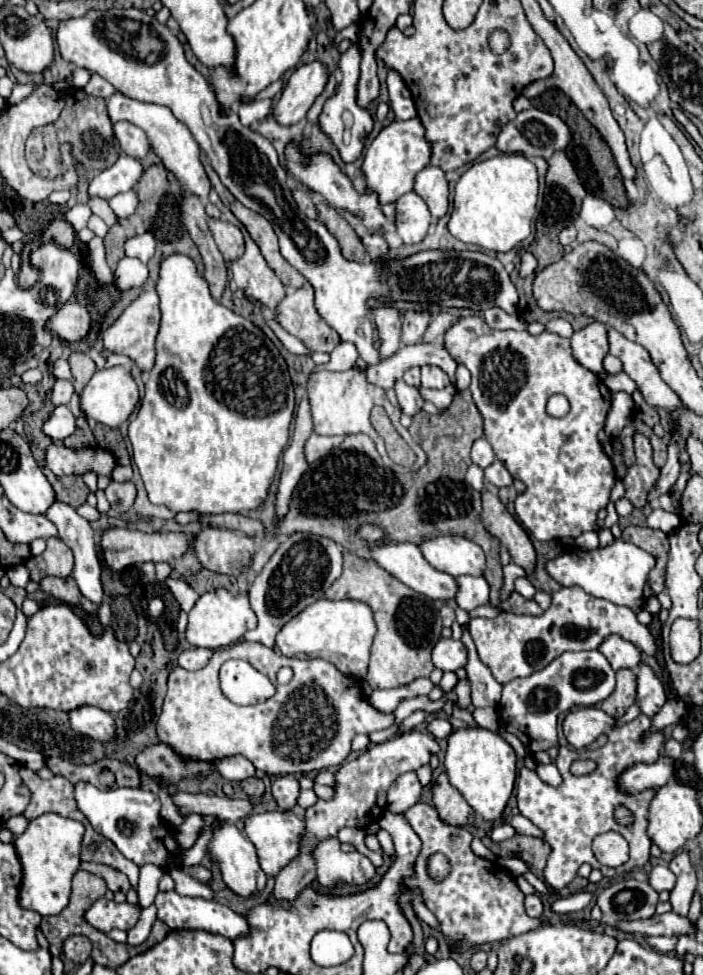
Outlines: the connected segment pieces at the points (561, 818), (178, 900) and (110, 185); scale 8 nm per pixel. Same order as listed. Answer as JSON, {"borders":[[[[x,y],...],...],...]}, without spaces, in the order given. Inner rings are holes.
{"borders":[[[[595,706],[569,712],[563,722],[563,732],[565,732],[565,738],[569,744],[576,749],[581,749],[592,743],[603,732],[609,738],[607,746],[601,746],[597,750],[581,750],[581,754],[571,754],[569,750],[559,750],[557,768],[563,776],[563,784],[559,788],[547,786],[535,772],[521,768],[519,780],[517,780],[517,806],[523,816],[527,816],[535,826],[539,826],[543,830],[543,834],[545,834],[543,840],[547,840],[551,844],[551,856],[547,860],[543,876],[545,876],[545,882],[553,890],[561,890],[563,886],[567,886],[575,878],[577,868],[583,862],[591,864],[593,868],[599,868],[603,872],[603,876],[623,874],[623,872],[635,868],[635,864],[645,866],[649,862],[651,840],[647,836],[647,812],[649,812],[649,802],[651,802],[655,790],[645,790],[641,794],[635,794],[635,798],[633,798],[631,794],[623,794],[617,788],[617,776],[625,768],[633,766],[637,762],[655,762],[661,756],[659,750],[663,748],[663,732],[643,738],[643,734],[649,730],[649,724],[651,724],[651,720],[645,714],[639,714],[633,722],[629,722],[621,728],[613,728],[613,718]],[[585,758],[593,760],[597,764],[597,768],[591,774],[573,776],[569,772],[571,762],[585,760]],[[617,806],[625,806],[631,812],[633,824],[629,824],[629,826],[617,824],[617,820],[613,816]],[[609,830],[619,832],[629,842],[629,848],[631,848],[629,860],[617,868],[603,866],[591,850],[593,838],[597,834],[603,834]]],[[[159,892],[155,898],[157,904],[157,918],[161,922],[165,922],[171,930],[205,930],[205,932],[213,932],[213,934],[221,934],[229,940],[235,938],[247,938],[247,934],[251,932],[249,922],[245,916],[233,912],[231,908],[215,902],[215,900],[203,900],[203,898],[189,898],[189,896],[181,896],[177,892]]],[[[121,154],[119,160],[99,172],[91,186],[89,186],[89,198],[103,198],[103,200],[111,200],[115,194],[121,192],[129,192],[135,188],[135,182],[139,182],[139,178],[143,176],[143,166],[137,158],[131,158],[127,154]]]]}

